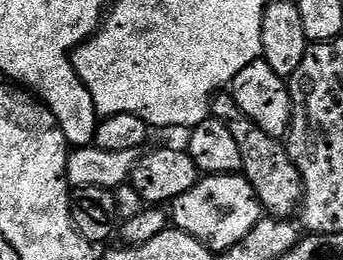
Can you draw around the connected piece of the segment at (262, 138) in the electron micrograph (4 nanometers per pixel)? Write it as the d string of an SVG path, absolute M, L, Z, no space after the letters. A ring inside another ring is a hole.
M220 92L215 95L211 104L211 114L229 128L233 140L237 140L237 148L241 151L241 171L248 184L257 192L257 200L263 205L264 211L273 218L292 217L291 213L300 209L303 201L303 182L299 179L299 169L293 164L286 149L281 145L280 139L269 136L237 108L230 93Z

